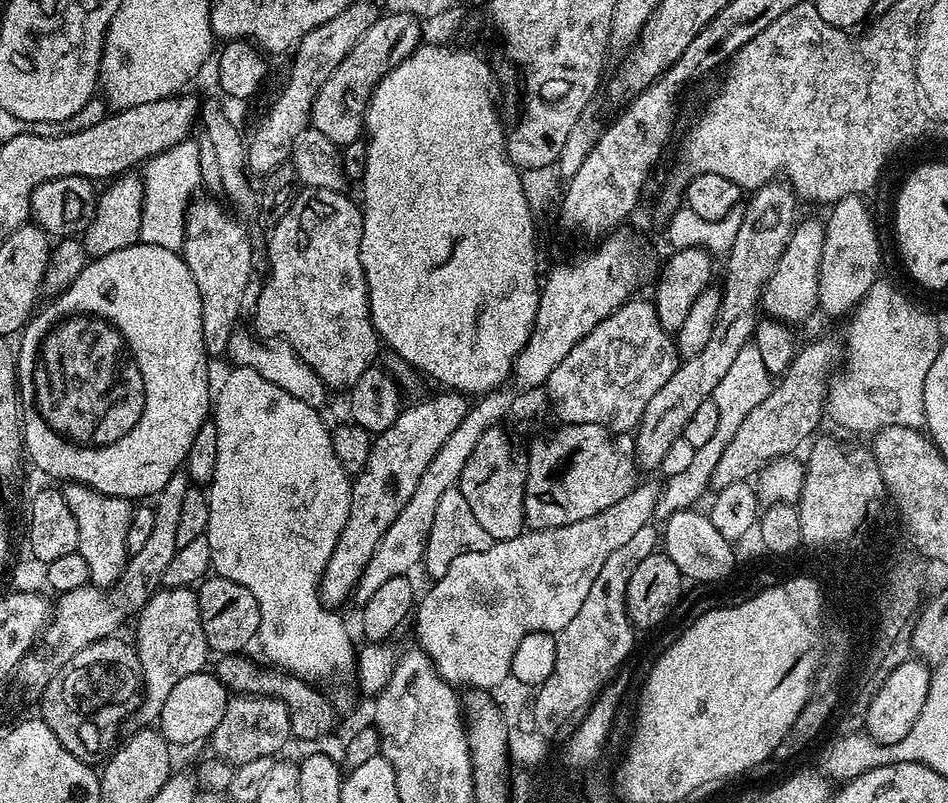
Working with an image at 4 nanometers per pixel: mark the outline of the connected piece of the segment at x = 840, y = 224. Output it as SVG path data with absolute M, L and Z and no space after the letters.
M859 195L847 196L836 204L831 205L832 212L824 224L824 249L820 263L820 277L818 278L818 305L819 311L828 316L847 317L863 301L864 295L874 286L880 272L880 240L876 237L876 224L868 213L868 208L863 204Z

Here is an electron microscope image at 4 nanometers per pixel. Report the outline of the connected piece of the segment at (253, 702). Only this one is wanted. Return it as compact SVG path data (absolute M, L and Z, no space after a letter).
M233 695L228 701L226 714L222 714L222 722L210 737L211 755L227 764L239 766L246 762L254 762L254 758L275 757L276 752L284 748L287 740L293 739L290 726L290 714L283 700L272 700L269 696Z

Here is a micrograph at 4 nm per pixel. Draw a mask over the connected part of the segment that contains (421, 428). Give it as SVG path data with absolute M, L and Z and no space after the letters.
M440 390L437 396L421 404L412 404L409 408L407 405L392 427L373 439L363 472L352 480L350 514L346 518L346 526L320 578L320 601L325 606L340 606L336 604L355 593L362 570L366 562L370 562L382 534L390 530L394 518L398 518L406 502L410 502L422 474L426 474L426 466L430 466L434 454L442 450L442 442L458 430L458 422L466 418L469 407L470 400L465 393Z

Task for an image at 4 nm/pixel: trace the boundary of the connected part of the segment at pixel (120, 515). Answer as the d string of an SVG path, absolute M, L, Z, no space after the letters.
M71 482L65 483L62 491L66 506L74 516L74 522L78 524L76 551L82 554L82 558L86 558L86 566L92 575L91 583L107 590L124 573L124 566L130 555L126 546L126 534L130 534L133 501L124 500L120 496L107 496L85 484Z

